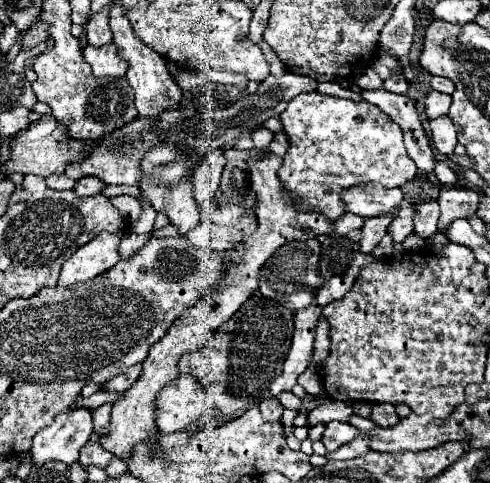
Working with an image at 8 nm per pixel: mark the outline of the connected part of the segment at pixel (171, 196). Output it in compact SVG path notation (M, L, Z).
M144 177L140 181L140 189L152 201L152 207L156 211L170 217L172 225L176 225L180 229L180 235L186 235L186 231L190 231L198 225L200 213L198 213L198 205L194 203L194 197L192 197L190 177L186 177L186 181L182 181L174 187L154 185Z

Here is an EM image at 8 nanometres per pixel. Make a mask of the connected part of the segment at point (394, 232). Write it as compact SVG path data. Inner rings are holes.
M404 203L398 215L392 219L388 233L394 237L394 243L402 243L408 235L414 233L414 215L416 215L416 205L418 203Z

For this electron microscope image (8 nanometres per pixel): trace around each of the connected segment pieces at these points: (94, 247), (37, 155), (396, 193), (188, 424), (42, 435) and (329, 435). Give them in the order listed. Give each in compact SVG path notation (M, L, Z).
M124 231L100 233L92 241L88 241L88 245L82 245L62 267L58 285L68 287L80 281L88 281L114 267L120 261L118 243L122 235Z
M44 115L38 123L32 123L28 131L16 133L10 139L10 157L8 161L2 165L2 171L10 173L32 173L32 175L40 175L40 177L48 177L52 173L64 173L64 167L68 163L76 163L80 161L84 155L82 151L88 149L88 141L74 141L70 137L64 135L66 127L56 121L52 115Z
M370 183L342 191L342 201L346 203L346 211L368 219L392 213L402 205L404 195L398 187L386 189L378 183Z
M180 375L172 385L160 391L160 395L156 397L156 405L156 425L160 433L170 435L176 431L198 429L198 421L214 403L190 375Z
M70 409L70 413L60 413L54 423L34 437L34 445L30 449L32 463L34 465L44 465L46 461L66 461L66 465L78 463L80 449L88 443L92 435L92 415L88 409Z
M330 421L326 425L322 443L326 445L328 451L336 451L340 445L350 443L354 437L358 437L360 431L356 427L352 427L350 423L340 423L340 421Z

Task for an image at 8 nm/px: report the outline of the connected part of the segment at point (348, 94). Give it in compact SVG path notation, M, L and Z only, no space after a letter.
M336 81L319 83L317 91L324 94L336 95L345 99L352 99L356 102L363 101L360 93L356 93L349 88L343 88Z

